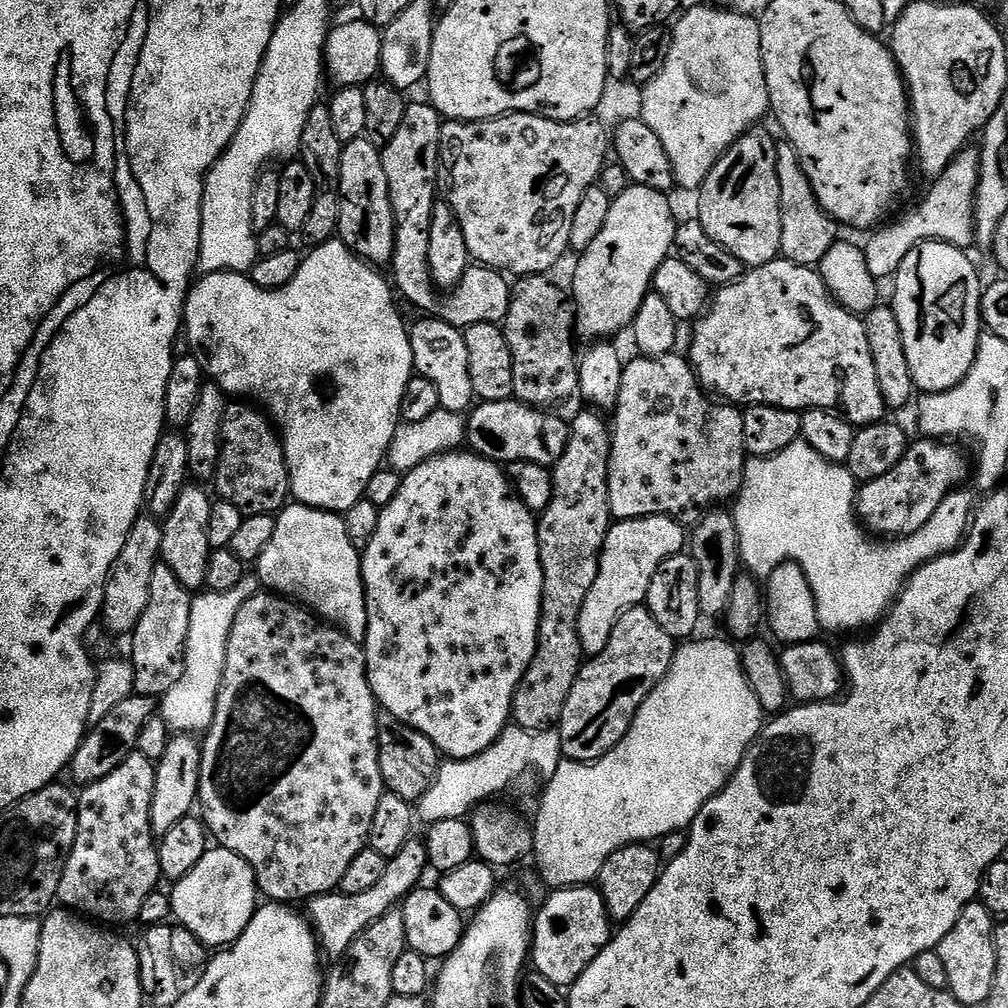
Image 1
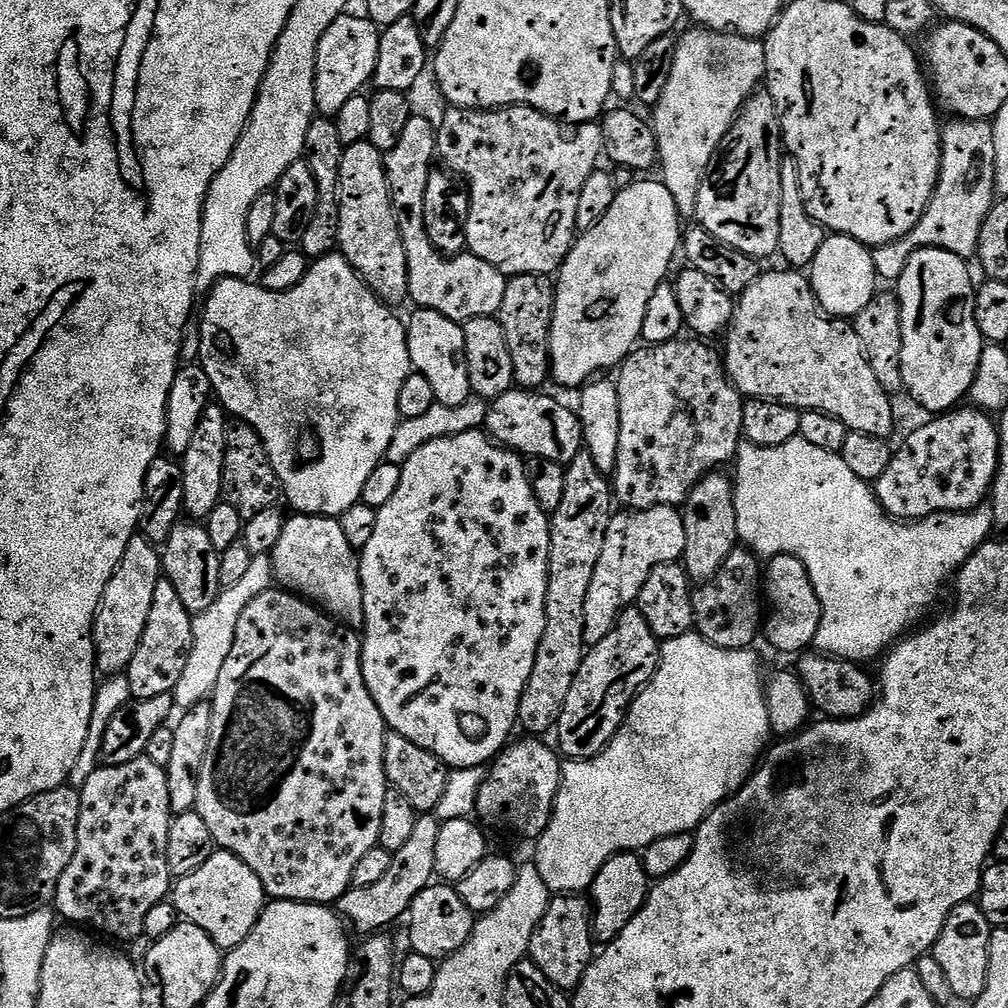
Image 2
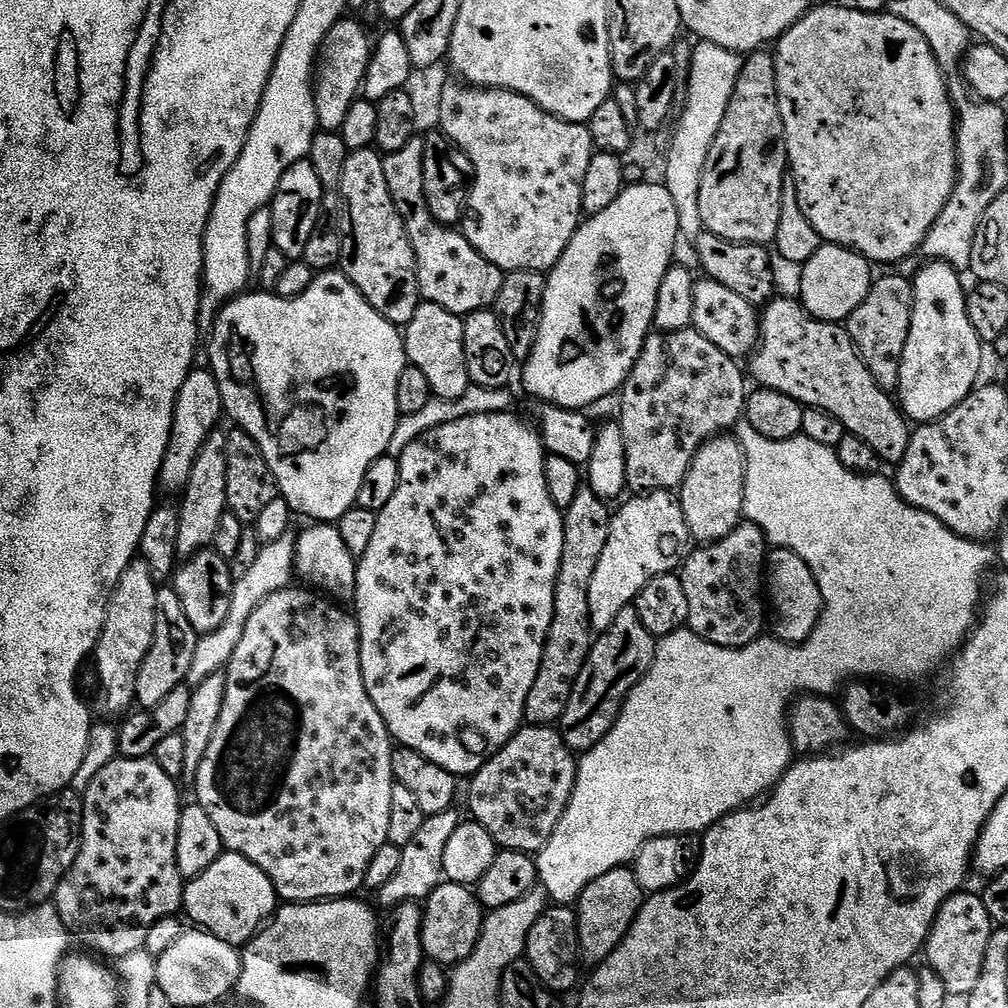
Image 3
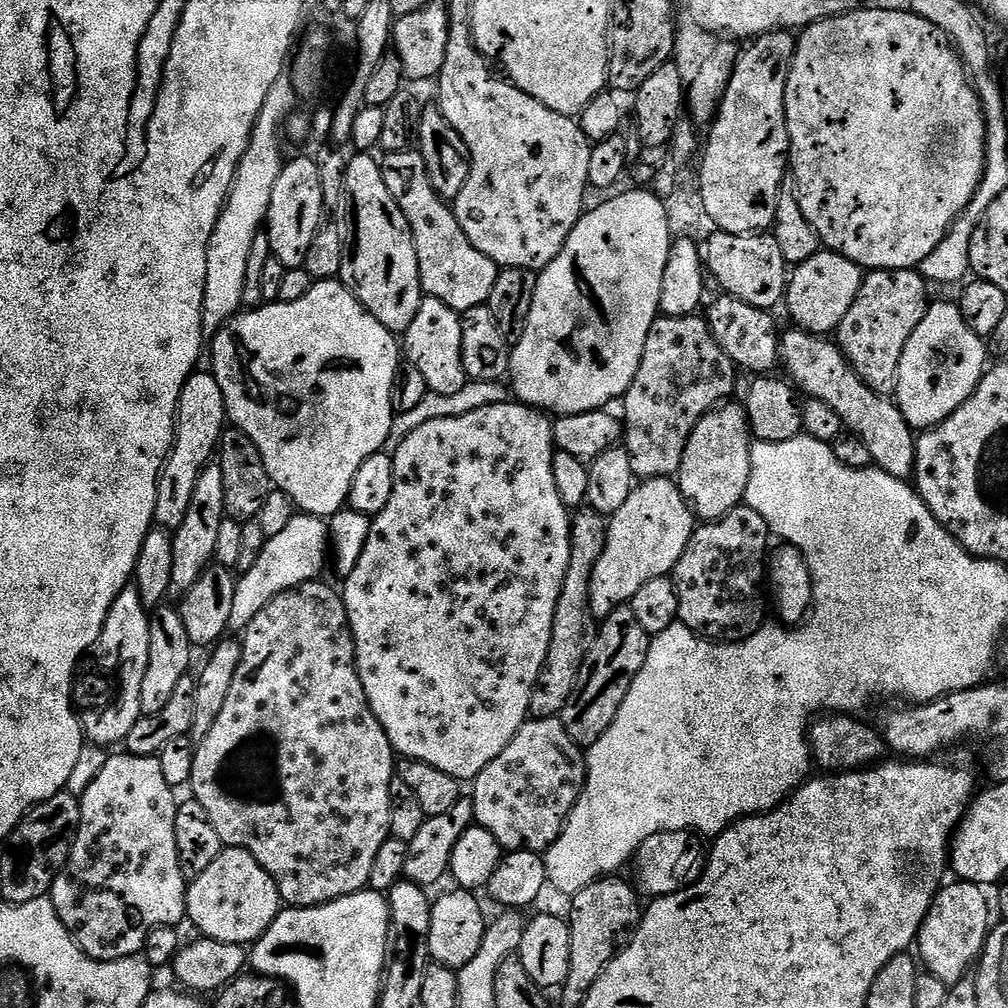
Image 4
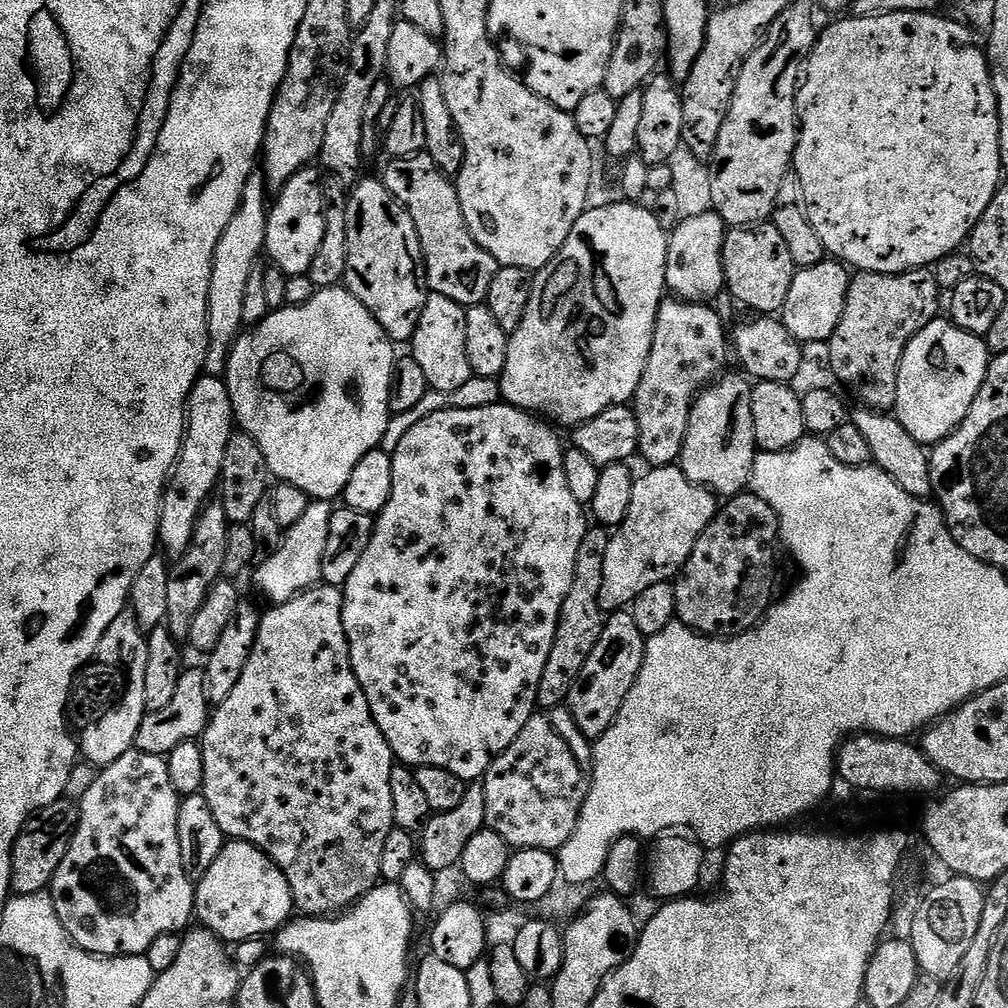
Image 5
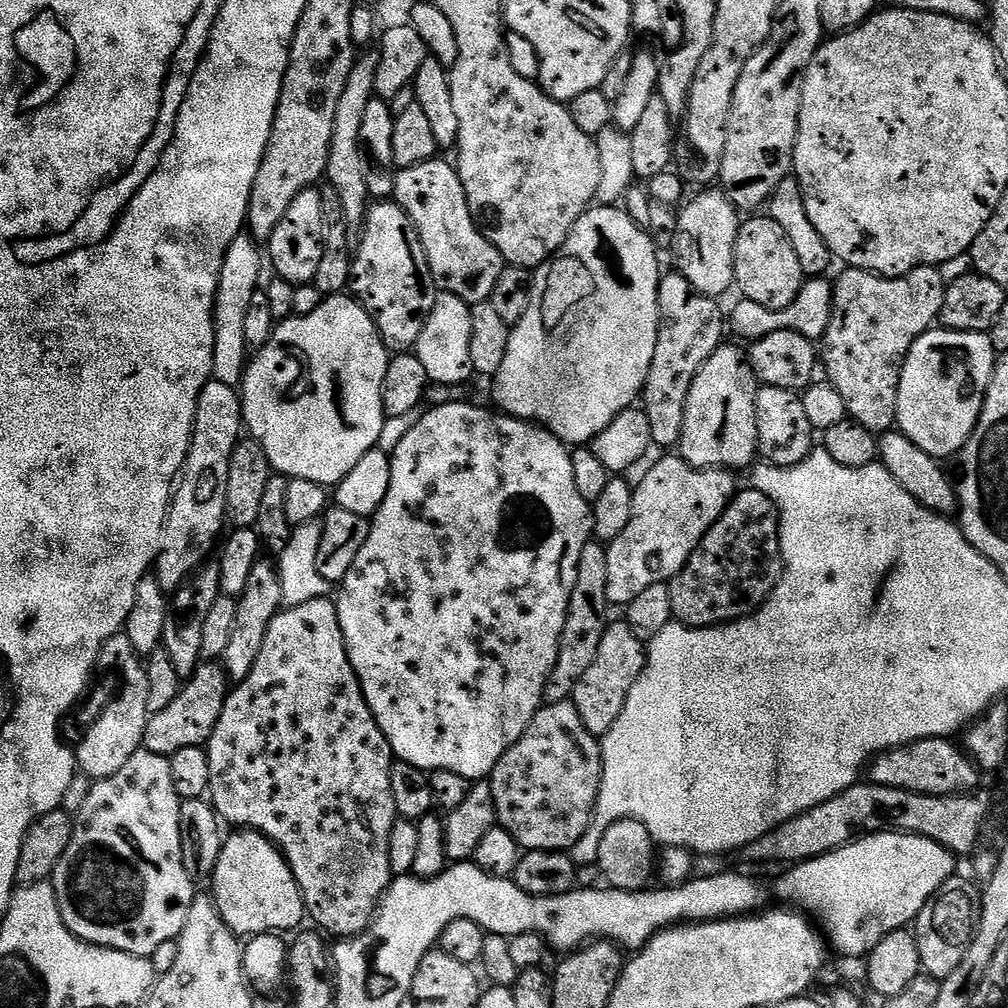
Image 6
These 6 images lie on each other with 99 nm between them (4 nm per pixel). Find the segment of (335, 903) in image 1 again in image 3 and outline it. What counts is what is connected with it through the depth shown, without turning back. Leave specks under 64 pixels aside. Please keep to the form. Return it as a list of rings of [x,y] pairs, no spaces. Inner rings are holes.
[[[453,810],[424,817],[422,827],[416,831],[415,837],[400,849],[402,866],[398,866],[394,878],[390,878],[390,882],[386,882],[386,886],[378,889],[381,909],[387,910],[399,904],[423,902],[441,884],[444,880],[442,853],[446,850],[446,845],[450,842],[454,830],[458,830],[458,826],[462,822],[462,816],[459,816],[458,812]]]

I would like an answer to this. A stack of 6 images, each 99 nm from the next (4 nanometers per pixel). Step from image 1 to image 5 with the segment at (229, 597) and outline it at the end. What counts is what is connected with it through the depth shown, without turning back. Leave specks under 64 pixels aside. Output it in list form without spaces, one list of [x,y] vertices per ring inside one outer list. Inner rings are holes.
[[[312,500],[306,514],[302,514],[294,527],[283,533],[278,551],[273,556],[263,557],[264,565],[256,572],[256,584],[262,595],[272,599],[273,605],[290,602],[290,598],[321,583],[322,550],[326,550],[326,538],[330,538],[330,518],[333,511],[333,505],[329,501]]]

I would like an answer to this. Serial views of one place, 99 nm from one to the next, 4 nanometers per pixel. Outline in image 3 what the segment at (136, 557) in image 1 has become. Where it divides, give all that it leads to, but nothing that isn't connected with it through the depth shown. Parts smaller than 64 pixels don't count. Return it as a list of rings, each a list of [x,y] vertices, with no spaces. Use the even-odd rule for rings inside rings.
[[[137,558],[122,570],[122,578],[118,578],[118,586],[108,598],[108,609],[104,612],[104,625],[94,656],[100,659],[96,672],[100,675],[100,688],[104,691],[104,708],[116,716],[112,718],[123,717],[133,707],[138,670],[150,650],[150,642],[154,642],[157,587],[146,562]]]

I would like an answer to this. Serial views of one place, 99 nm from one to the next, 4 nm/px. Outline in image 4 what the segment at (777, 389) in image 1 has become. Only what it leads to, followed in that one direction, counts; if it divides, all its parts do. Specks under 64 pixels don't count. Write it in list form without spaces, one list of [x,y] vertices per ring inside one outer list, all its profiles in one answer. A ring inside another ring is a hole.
[[[803,330],[785,331],[780,341],[782,368],[805,397],[824,400],[842,418],[845,429],[866,442],[872,463],[899,480],[911,481],[916,471],[916,436],[900,408],[889,397],[880,396],[848,363],[840,345],[827,335]]]

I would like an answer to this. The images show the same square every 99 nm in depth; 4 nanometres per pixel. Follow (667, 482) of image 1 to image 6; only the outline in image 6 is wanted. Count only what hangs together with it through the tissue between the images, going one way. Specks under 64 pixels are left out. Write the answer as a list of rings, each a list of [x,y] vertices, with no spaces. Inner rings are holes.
[[[672,270],[670,274],[661,275],[658,286],[658,306],[660,307],[660,329],[658,342],[654,346],[654,362],[650,362],[650,374],[646,374],[644,391],[642,393],[642,407],[646,418],[650,418],[650,434],[652,443],[658,449],[672,450],[679,445],[682,438],[682,422],[686,414],[686,398],[690,394],[690,386],[702,370],[706,358],[714,354],[726,340],[726,316],[720,313],[720,308],[711,296],[703,296],[679,272]]]

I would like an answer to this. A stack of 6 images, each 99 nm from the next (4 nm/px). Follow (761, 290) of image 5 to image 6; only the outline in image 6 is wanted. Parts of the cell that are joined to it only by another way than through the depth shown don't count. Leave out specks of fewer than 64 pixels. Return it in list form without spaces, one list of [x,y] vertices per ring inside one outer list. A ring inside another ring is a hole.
[[[767,214],[749,216],[752,217],[749,220],[747,217],[741,223],[738,238],[734,242],[735,287],[738,292],[740,288],[739,295],[743,299],[758,302],[758,306],[766,306],[766,310],[786,310],[786,306],[790,306],[790,302],[794,302],[794,298],[805,291],[804,271],[782,226],[778,226],[778,222]]]

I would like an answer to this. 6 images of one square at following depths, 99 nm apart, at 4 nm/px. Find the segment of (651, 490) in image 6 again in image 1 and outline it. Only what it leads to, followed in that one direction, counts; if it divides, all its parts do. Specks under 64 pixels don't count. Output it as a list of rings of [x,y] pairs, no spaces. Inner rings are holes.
[[[647,516],[646,518],[634,518],[633,520],[616,520],[612,527],[608,529],[606,534],[606,542],[604,549],[600,555],[600,569],[598,570],[598,578],[594,578],[594,586],[590,586],[590,594],[586,594],[586,602],[582,606],[582,614],[578,618],[578,642],[580,643],[581,653],[585,657],[591,658],[602,654],[602,650],[606,650],[606,642],[610,642],[610,634],[614,630],[614,626],[618,622],[618,618],[622,614],[626,614],[626,610],[641,607],[647,601],[648,591],[650,590],[650,582],[654,578],[654,574],[658,570],[658,566],[662,566],[662,562],[666,562],[666,558],[681,555],[686,548],[686,528],[676,520],[671,520],[665,516]]]

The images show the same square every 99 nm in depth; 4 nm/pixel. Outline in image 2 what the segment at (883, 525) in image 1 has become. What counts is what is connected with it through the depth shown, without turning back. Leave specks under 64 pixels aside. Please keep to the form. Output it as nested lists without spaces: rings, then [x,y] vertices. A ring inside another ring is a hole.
[[[975,406],[957,407],[937,415],[929,424],[916,428],[893,451],[890,467],[878,478],[874,491],[878,502],[896,520],[921,520],[939,512],[969,512],[989,499],[996,471],[1000,465],[1000,430],[997,421],[987,411]]]

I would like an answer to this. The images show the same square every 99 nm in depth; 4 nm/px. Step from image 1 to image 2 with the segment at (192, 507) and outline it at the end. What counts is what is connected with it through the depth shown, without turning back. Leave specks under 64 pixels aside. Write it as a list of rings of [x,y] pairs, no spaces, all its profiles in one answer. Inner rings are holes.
[[[181,522],[170,534],[170,538],[162,546],[162,576],[178,590],[178,598],[182,598],[182,606],[190,613],[205,612],[214,606],[214,602],[222,591],[218,578],[220,553],[216,551],[214,542],[210,542],[207,527],[200,522]]]

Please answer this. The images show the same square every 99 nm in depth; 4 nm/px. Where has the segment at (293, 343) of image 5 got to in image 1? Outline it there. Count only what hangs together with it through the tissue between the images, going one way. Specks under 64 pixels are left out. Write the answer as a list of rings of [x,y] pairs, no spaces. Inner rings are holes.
[[[327,240],[325,244],[315,245],[309,252],[312,253],[301,259],[298,274],[294,274],[294,278],[290,278],[284,288],[259,288],[251,278],[239,272],[209,272],[201,275],[189,287],[184,303],[182,332],[190,342],[193,353],[199,358],[200,365],[204,367],[205,377],[211,383],[217,384],[229,397],[259,402],[263,411],[274,421],[280,442],[284,445],[284,457],[292,487],[291,495],[295,503],[304,504],[307,508],[320,508],[324,512],[342,514],[350,510],[354,502],[364,499],[366,486],[385,463],[391,439],[394,438],[397,425],[401,423],[402,394],[406,394],[406,382],[410,382],[414,375],[412,337],[409,325],[404,325],[404,320],[396,309],[397,297],[394,295],[393,285],[385,277],[384,281],[376,273],[379,271],[368,261],[363,260],[361,256],[352,255],[343,240]]]

